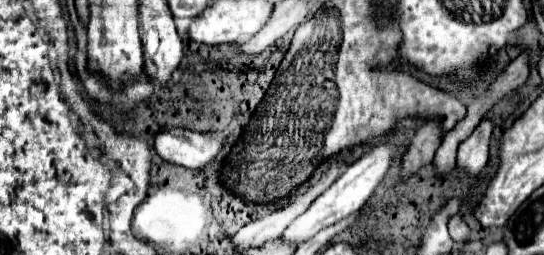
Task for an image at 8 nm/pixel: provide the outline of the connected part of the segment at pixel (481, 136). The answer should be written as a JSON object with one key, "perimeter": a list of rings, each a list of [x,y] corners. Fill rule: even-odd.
{"perimeter":[[[484,120],[476,126],[476,130],[460,144],[458,148],[458,170],[466,172],[468,176],[476,176],[488,162],[488,148],[490,148],[490,136],[492,136],[494,124],[490,120]]]}

